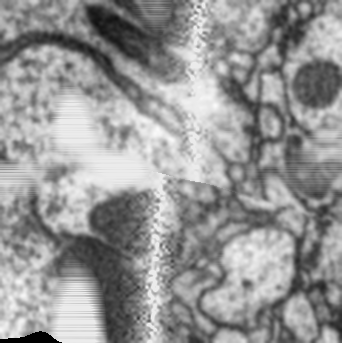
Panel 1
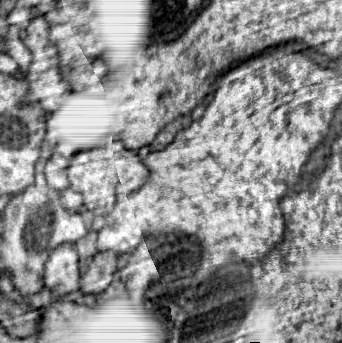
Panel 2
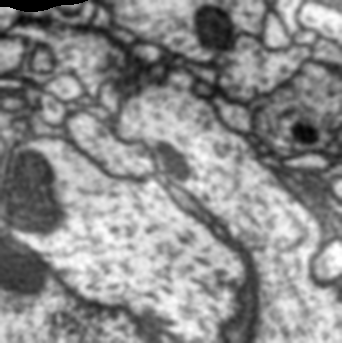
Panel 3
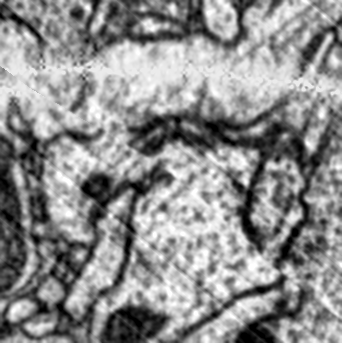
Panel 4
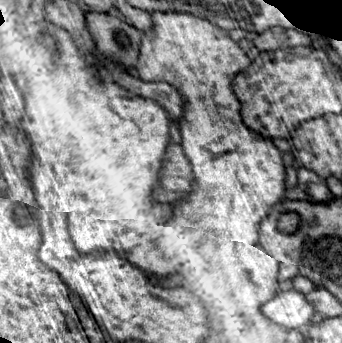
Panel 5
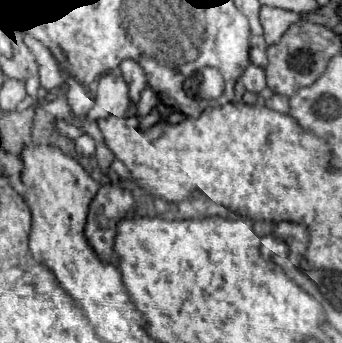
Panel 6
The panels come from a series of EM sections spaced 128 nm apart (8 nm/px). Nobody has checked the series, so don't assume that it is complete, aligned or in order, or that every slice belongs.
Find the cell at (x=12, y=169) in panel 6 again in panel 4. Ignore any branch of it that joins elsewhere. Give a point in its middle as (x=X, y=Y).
(x=318, y=125)

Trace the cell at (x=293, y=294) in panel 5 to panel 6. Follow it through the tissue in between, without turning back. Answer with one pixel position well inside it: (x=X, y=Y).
(x=111, y=104)

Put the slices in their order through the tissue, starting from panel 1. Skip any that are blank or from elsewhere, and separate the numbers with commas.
1, 2, 3, 4, 5, 6

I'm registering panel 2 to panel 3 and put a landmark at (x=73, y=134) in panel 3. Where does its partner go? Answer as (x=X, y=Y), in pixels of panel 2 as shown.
(x=110, y=273)

